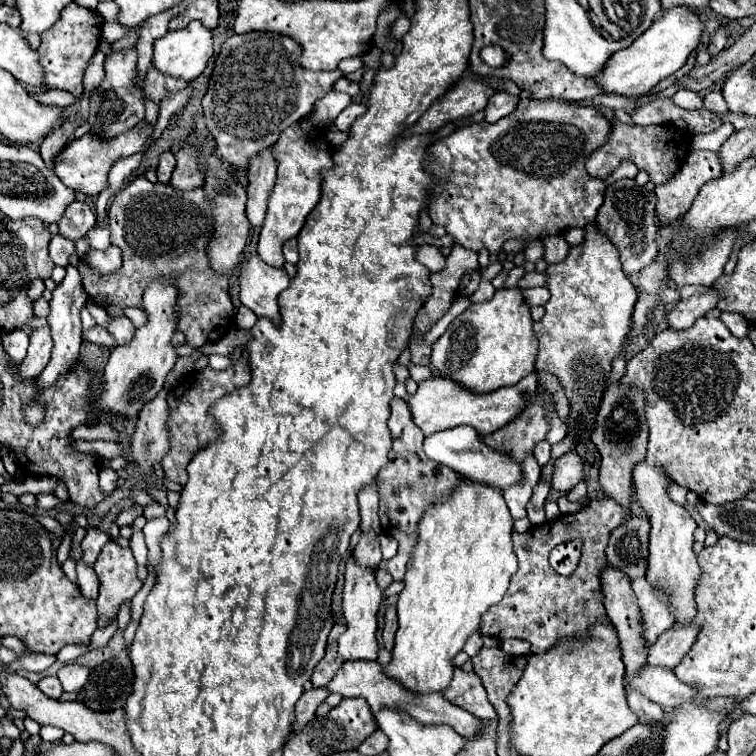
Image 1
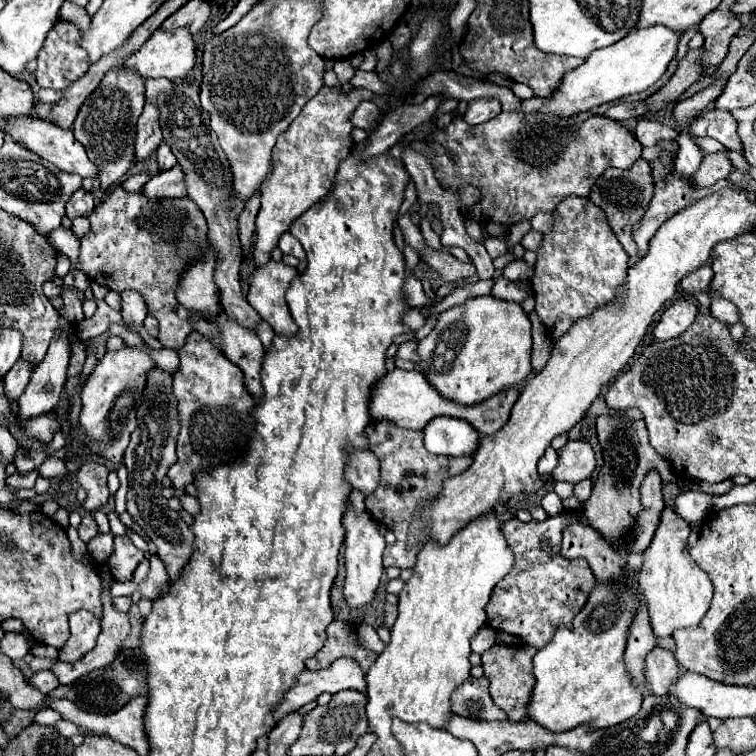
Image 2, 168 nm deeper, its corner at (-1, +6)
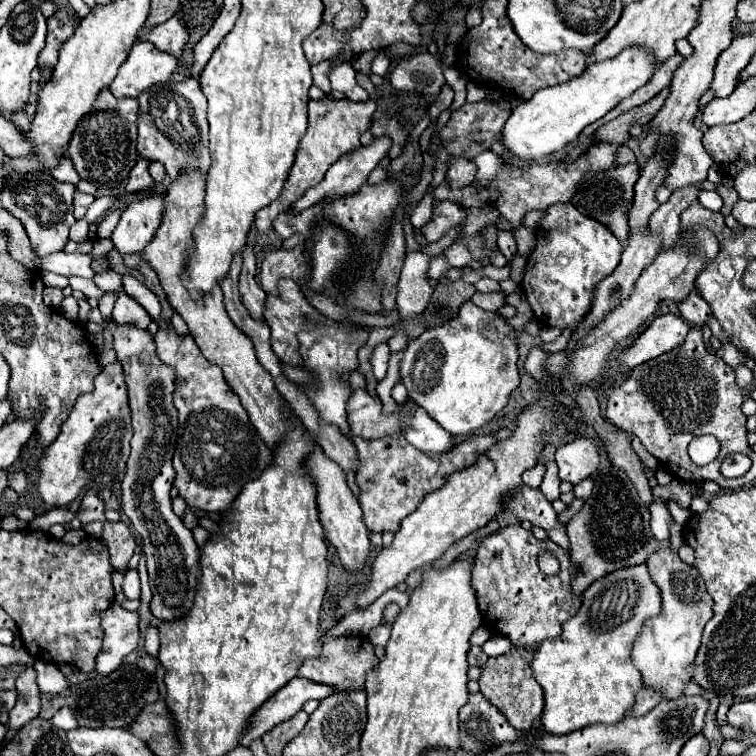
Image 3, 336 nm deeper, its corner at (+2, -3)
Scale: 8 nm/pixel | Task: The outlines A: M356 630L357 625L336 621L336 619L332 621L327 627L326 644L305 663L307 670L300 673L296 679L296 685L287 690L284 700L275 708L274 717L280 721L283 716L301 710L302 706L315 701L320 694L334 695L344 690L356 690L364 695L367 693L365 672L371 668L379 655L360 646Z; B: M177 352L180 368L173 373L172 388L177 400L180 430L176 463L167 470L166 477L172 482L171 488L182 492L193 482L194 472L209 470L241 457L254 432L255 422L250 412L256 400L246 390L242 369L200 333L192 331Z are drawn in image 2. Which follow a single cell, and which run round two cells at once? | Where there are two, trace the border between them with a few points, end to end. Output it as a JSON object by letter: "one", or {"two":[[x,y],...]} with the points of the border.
{"A":{"two":[[307,670],[316,671],[345,656],[351,657],[364,673]]},"B":"one"}

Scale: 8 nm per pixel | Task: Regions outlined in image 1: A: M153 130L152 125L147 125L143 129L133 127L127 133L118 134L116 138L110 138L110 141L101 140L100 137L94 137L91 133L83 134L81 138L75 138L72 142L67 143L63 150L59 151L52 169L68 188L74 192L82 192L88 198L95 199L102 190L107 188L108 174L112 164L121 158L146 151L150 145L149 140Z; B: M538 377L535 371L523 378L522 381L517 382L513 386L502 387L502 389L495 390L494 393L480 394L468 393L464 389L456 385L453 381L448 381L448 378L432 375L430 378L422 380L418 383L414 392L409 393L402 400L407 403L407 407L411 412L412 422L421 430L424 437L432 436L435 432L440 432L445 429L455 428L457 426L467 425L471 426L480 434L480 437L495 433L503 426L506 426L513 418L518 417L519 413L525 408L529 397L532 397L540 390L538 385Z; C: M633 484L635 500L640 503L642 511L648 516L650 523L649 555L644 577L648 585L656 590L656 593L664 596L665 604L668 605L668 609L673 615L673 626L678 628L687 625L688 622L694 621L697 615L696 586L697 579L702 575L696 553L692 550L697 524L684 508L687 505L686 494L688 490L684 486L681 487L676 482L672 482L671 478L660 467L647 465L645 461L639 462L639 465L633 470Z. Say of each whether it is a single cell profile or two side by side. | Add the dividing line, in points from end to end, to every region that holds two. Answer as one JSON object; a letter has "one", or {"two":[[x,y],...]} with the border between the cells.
{"A":"one","B":"one","C":{"two":[[671,481],[666,488],[667,494],[676,503],[683,506]]}}

